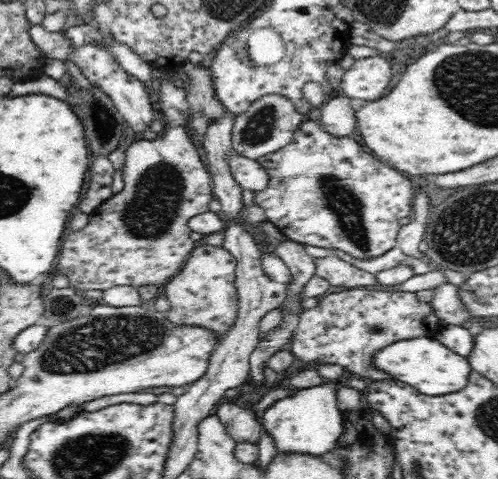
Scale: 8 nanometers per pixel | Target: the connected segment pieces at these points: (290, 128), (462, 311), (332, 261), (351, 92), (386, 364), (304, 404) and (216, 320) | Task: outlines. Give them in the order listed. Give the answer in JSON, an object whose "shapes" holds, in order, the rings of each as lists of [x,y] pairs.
{"shapes":[[[[266,94],[262,98],[256,98],[248,106],[248,110],[244,110],[244,114],[238,114],[233,120],[231,148],[246,158],[257,160],[260,156],[284,148],[302,123],[302,114],[296,110],[295,104],[292,104],[288,97]]],[[[448,282],[434,289],[434,299],[430,304],[434,307],[436,317],[442,325],[462,327],[466,322],[476,320],[476,315],[472,316],[468,313],[468,307],[462,303],[458,290],[459,288]]],[[[334,254],[326,259],[315,259],[316,275],[330,282],[332,288],[375,288],[378,281],[376,275],[358,269],[353,264],[343,261]]],[[[370,56],[360,58],[343,74],[340,90],[356,103],[377,101],[382,98],[392,78],[388,58]]],[[[429,337],[392,342],[390,346],[376,352],[372,359],[378,369],[390,373],[394,380],[412,385],[414,389],[427,396],[441,396],[462,391],[468,384],[470,372],[473,370],[465,356],[456,354],[440,341]]],[[[328,381],[312,388],[298,388],[293,396],[276,402],[260,413],[263,430],[274,439],[277,452],[311,454],[323,458],[331,454],[344,432],[344,413],[338,408],[336,386],[337,382]]],[[[205,244],[195,248],[184,263],[182,271],[162,288],[170,303],[170,309],[165,314],[167,320],[176,326],[200,326],[216,332],[221,339],[223,334],[232,330],[237,320],[236,266],[232,254],[222,246]]]]}

